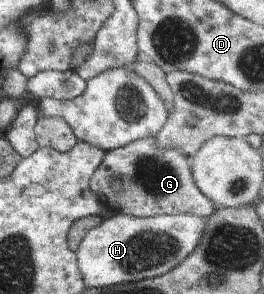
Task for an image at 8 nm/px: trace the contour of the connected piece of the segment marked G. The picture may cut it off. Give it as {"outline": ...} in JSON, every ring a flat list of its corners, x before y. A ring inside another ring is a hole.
{"outline":[[156,137,139,139,107,151,90,180,90,189,105,209,134,217,190,214,211,216,217,207,195,184,187,158,175,149,157,146]]}

